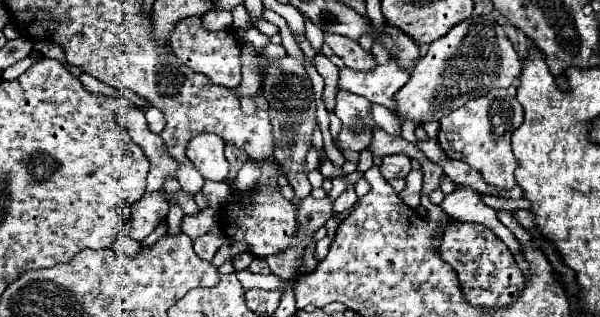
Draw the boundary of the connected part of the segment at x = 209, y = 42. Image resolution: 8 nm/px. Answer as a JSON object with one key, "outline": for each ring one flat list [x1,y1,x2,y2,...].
{"outline":[[188,16,188,18,182,18,174,24,174,30,170,34,170,46,172,46,174,54,186,66,210,76,210,80,214,80,216,84,222,84,228,88,240,86,240,82,242,82,242,76,240,76,240,42,232,30,212,32,212,30,204,28,202,16]]}

